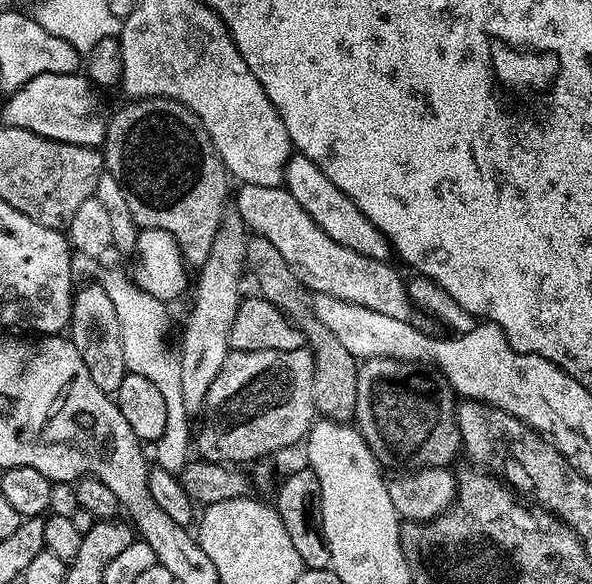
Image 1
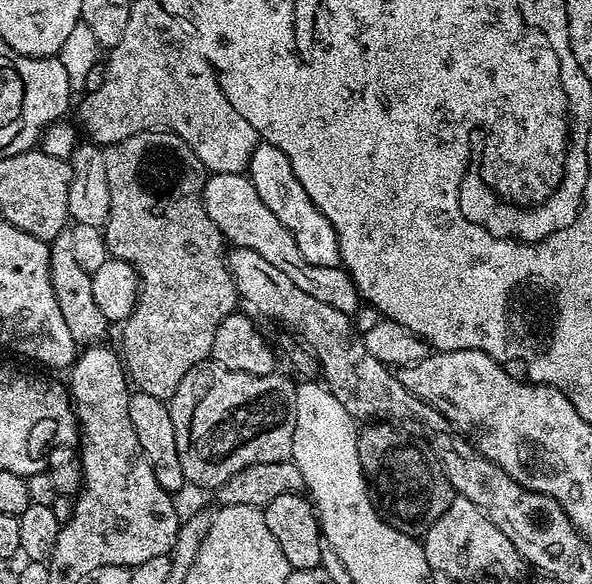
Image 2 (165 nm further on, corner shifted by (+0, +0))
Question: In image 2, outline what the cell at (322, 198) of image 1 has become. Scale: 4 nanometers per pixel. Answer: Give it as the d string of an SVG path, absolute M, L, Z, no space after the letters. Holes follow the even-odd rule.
M257 143L246 175L258 198L262 198L262 202L270 206L270 211L278 218L278 222L282 222L282 226L286 226L286 230L294 234L294 242L298 242L298 254L302 254L306 262L331 268L340 264L340 248L336 245L334 226L322 214L322 210L318 210L318 206L310 202L310 196L306 194L306 190L302 190L302 182L298 182L294 168L290 166L290 160L286 158L286 154L282 154L282 150L278 150L278 146Z

